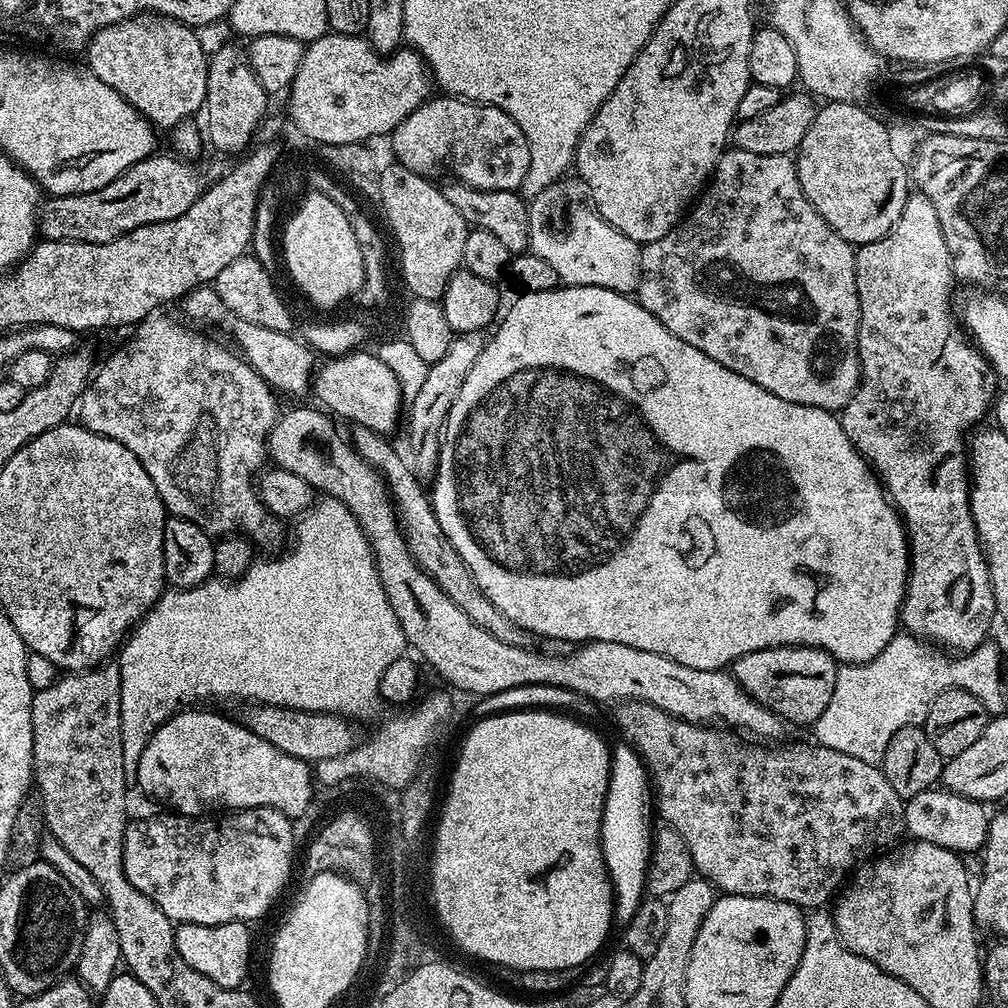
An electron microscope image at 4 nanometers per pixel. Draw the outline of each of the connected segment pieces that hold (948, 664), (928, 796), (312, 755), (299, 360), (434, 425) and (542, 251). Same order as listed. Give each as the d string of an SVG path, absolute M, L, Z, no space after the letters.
M898 634L889 642L886 650L878 654L878 658L870 658L870 662L865 664L845 664L837 667L834 695L830 698L826 710L822 710L822 718L818 718L814 725L815 743L830 750L838 750L841 754L850 754L850 758L862 758L862 762L883 765L890 738L894 738L900 728L911 724L923 725L934 698L951 688L961 688L974 694L974 698L978 698L978 702L982 702L982 706L988 709L989 713L1000 714L1005 711L1004 684L1000 681L1000 652L992 642L980 644L973 652L953 658L937 650L931 643L911 634Z
M943 786L927 788L922 794L907 797L904 802L904 830L912 840L930 842L957 854L979 853L986 842L989 809L978 800L954 794Z
M249 703L242 717L242 723L258 738L266 738L270 746L278 746L286 754L290 754L299 760L315 762L324 760L330 762L350 749L355 748L358 743L358 735L351 728L349 721L343 716L334 716L330 712L307 712L297 708L283 708L277 704Z
M212 286L195 288L184 297L182 307L185 314L189 316L187 319L196 326L224 324L229 320L228 328L236 339L235 347L240 355L277 393L285 392L288 396L304 396L308 392L309 395L314 384L314 373L318 367L318 356L299 335L282 330L266 330L266 326L254 326L254 322L230 319L222 298L218 298L216 289Z
M480 334L457 335L449 346L448 352L434 364L429 364L426 382L422 382L418 394L407 407L408 448L412 451L410 463L412 473L421 482L431 481L436 475L436 467L440 461L440 438L446 418L450 414L450 406L454 406L454 398L458 398L458 390L462 390L462 382L466 382L466 374L470 374L474 362L478 362L478 354L482 354L485 343L485 337Z
M549 190L531 201L530 238L528 251L552 267L564 286L598 286L625 294L635 293L640 281L641 245L634 243L622 230L610 226L601 218L595 207L584 204L572 204L568 208L568 217L561 228L552 225L552 204L558 203L560 196L556 190Z

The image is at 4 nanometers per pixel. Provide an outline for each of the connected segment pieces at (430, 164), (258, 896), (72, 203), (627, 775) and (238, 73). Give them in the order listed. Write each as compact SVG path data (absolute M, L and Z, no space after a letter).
M447 94L437 95L425 100L424 104L401 122L390 133L390 145L395 163L406 166L419 176L436 178L439 172L449 172L453 181L470 186L474 190L510 190L520 189L526 178L526 170L530 170L530 146L526 142L526 134L518 130L518 122L510 118L500 108L489 104L475 104L459 96Z
M241 808L217 816L220 816L217 820L211 820L208 814L181 816L164 810L161 816L129 819L122 850L126 878L176 924L214 926L235 920L253 922L271 910L272 903L288 884L294 846L289 817L273 808Z
M153 154L130 166L114 182L86 194L48 198L40 205L38 232L45 240L69 240L83 244L114 242L142 226L170 222L190 206L208 187L210 177L195 168L193 161L179 155Z
M626 742L613 745L609 756L611 772L603 808L603 826L600 841L603 858L613 888L613 921L620 926L628 924L644 899L644 882L651 852L650 814L652 815L651 783L644 761L632 745Z
M224 44L216 53L213 51L208 57L206 86L208 89L202 109L202 132L207 143L209 140L220 152L247 153L253 143L251 140L257 139L260 126L269 115L270 94L262 82L258 82L254 70L249 66L245 49Z

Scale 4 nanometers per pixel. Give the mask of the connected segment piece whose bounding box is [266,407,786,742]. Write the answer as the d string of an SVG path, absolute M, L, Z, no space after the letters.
M292 408L285 416L283 413L277 419L275 426L268 432L267 459L277 468L290 470L290 474L298 474L298 478L305 480L317 493L340 500L348 507L350 514L354 514L358 526L362 526L366 534L368 545L372 547L378 578L386 590L386 598L390 598L390 610L394 610L394 618L398 618L402 626L405 641L411 647L412 644L416 647L417 654L445 680L443 682L445 685L453 689L461 688L464 692L473 692L473 697L481 698L498 694L499 691L510 690L511 687L549 684L577 692L593 702L616 700L615 702L653 704L658 706L658 710L691 724L705 726L717 724L740 734L748 731L749 737L760 742L779 741L776 739L783 734L784 728L786 729L785 721L773 714L769 708L750 699L742 690L740 683L733 678L731 671L694 670L662 654L650 654L650 650L622 646L622 642L593 640L581 643L577 647L580 649L570 653L569 656L551 656L548 652L535 652L535 647L532 646L526 648L506 646L506 642L498 642L494 634L486 634L486 630L482 630L482 626L466 618L466 614L462 614L462 610L458 610L458 606L454 606L454 602L446 598L438 582L434 582L434 578L430 578L430 574L426 574L422 566L418 566L418 562L410 554L404 532L400 529L396 505L388 495L388 485L385 484L384 477L353 450L349 437L345 433L343 436L336 429L337 421L327 411L316 408Z

